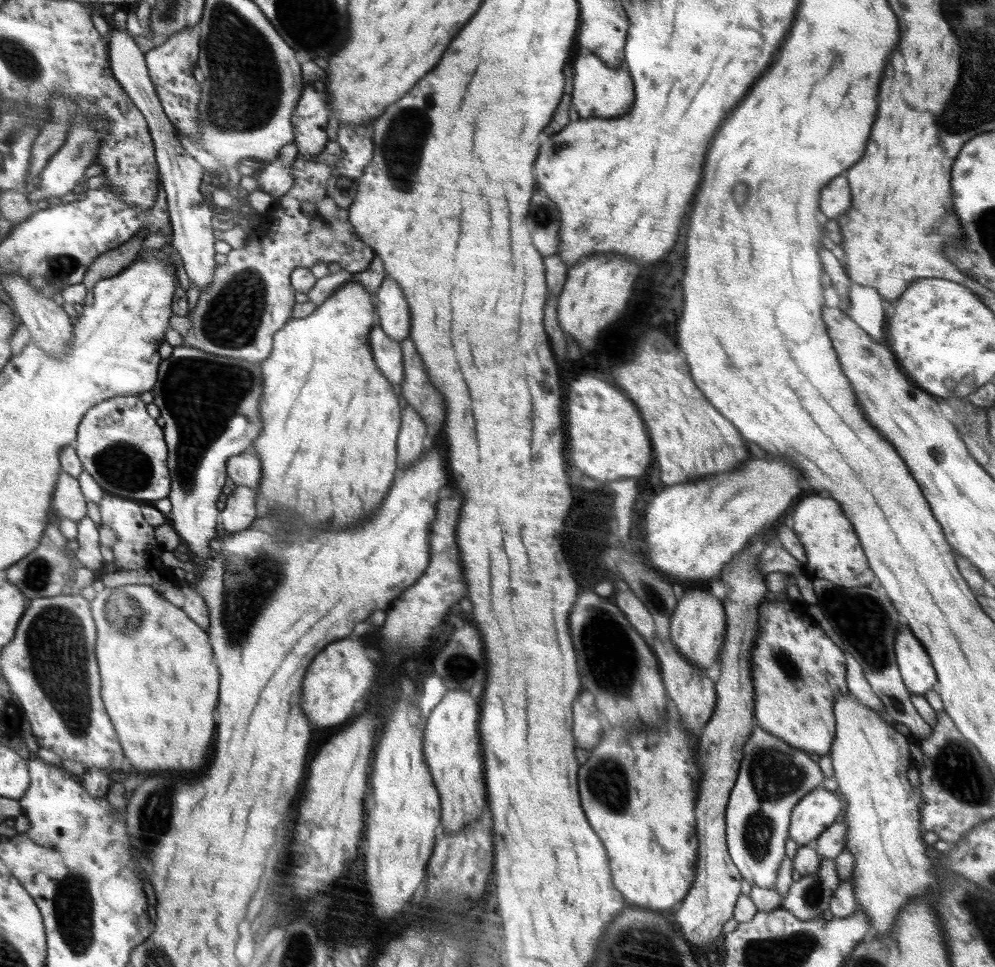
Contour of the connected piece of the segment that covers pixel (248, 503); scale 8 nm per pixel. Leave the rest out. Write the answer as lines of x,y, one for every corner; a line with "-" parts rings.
236,484
236,489
228,496
226,506
221,512
221,532
234,534
250,528
259,514
256,496
256,490
243,484

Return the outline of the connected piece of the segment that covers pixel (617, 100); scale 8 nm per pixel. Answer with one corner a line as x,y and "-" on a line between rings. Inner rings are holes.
584,49
575,58
571,110
577,118
618,118
624,116
634,102
634,85
628,69
623,65
608,68
595,54

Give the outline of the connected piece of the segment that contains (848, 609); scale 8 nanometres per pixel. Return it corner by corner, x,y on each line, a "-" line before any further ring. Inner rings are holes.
825,578
814,579
813,587
817,604
826,620
838,633
847,653
862,667
862,672
872,692
884,703
886,714
892,716
895,723
905,724
917,740
921,741
930,736
932,727
915,710
910,700
912,694
906,689
900,675
895,657
894,638
898,632
898,626
902,625
899,613
884,590
882,588
872,590
869,586
844,588
-
868,596
882,596
882,606
888,606
888,612
882,608
876,608
874,606
876,602
866,602

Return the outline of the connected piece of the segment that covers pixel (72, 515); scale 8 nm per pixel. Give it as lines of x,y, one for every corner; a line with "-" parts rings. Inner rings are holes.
61,470
52,493
52,510
55,514
78,523
87,517
87,501
80,491
78,479

